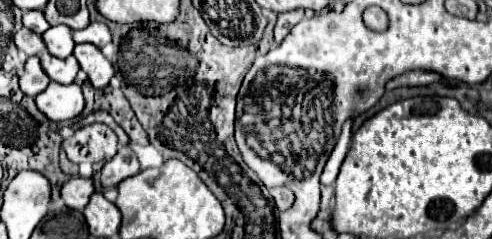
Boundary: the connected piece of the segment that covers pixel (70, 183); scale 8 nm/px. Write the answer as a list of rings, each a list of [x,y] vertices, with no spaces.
[[[72,177],[62,185],[62,199],[70,209],[82,211],[88,205],[90,195],[94,193],[94,183],[92,179],[84,177]]]

